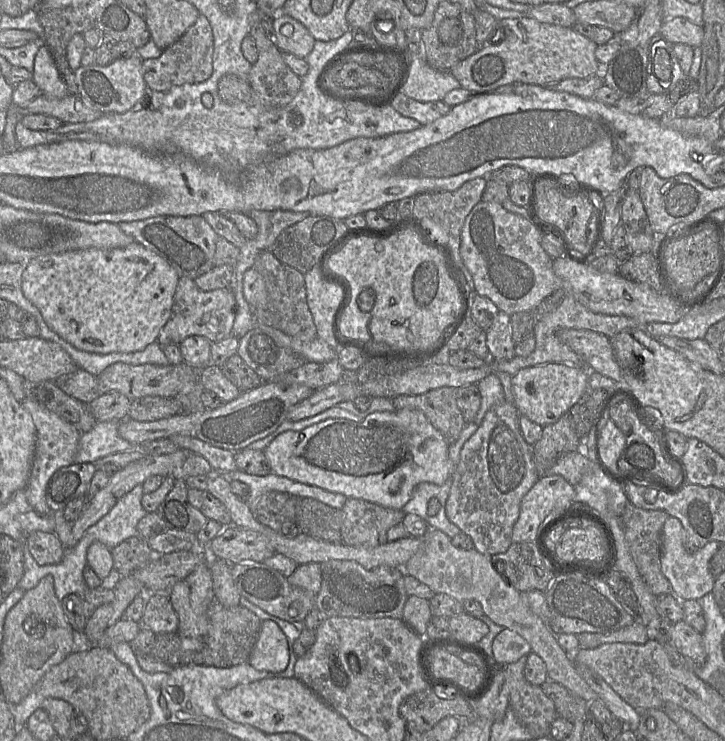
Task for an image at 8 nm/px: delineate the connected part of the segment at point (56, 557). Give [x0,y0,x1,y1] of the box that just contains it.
[26,532,64,565]

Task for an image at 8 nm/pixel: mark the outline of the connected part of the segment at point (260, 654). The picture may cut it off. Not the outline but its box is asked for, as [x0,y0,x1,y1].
[249,621,289,673]

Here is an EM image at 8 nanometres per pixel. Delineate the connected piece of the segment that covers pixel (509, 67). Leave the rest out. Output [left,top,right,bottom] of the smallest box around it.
[450,16,601,93]

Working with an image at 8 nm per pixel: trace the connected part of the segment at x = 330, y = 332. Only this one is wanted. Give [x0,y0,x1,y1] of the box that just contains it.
[304,265,344,348]

